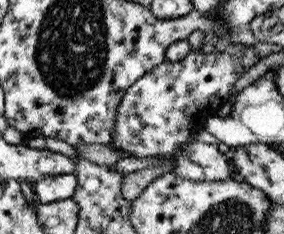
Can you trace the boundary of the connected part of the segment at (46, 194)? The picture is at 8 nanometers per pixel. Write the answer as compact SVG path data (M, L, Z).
M74 174L50 175L40 181L32 183L32 191L36 202L52 203L72 197L76 189L76 177Z

